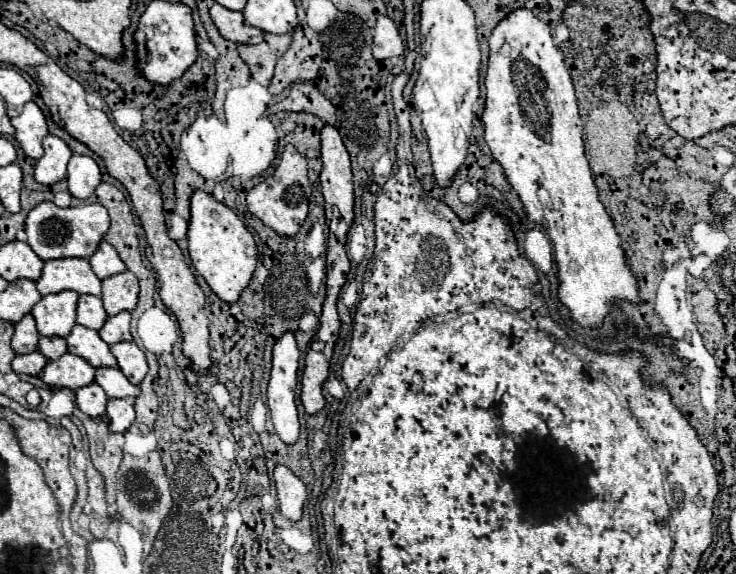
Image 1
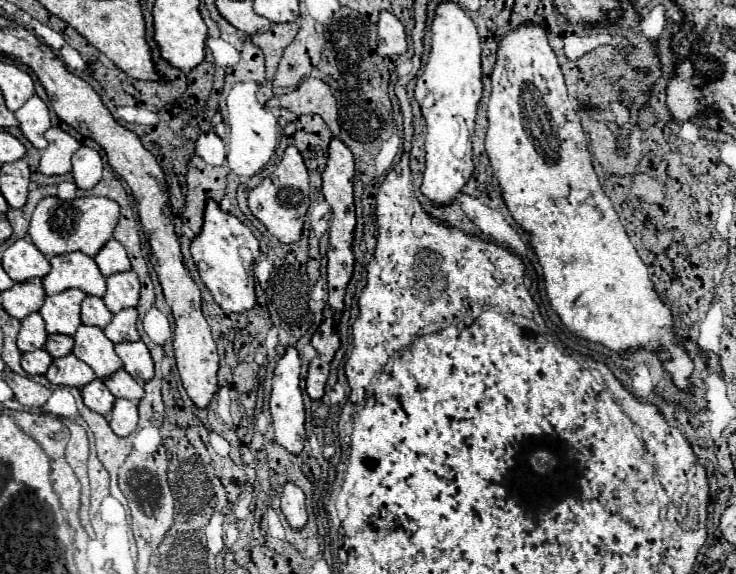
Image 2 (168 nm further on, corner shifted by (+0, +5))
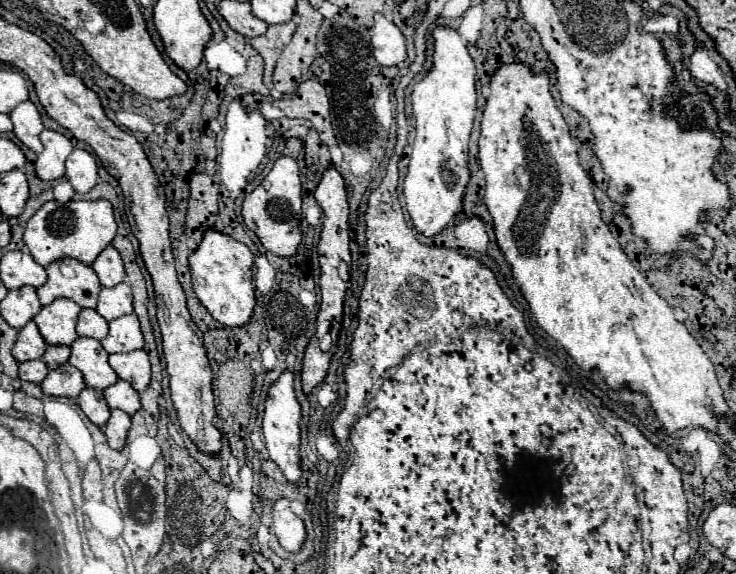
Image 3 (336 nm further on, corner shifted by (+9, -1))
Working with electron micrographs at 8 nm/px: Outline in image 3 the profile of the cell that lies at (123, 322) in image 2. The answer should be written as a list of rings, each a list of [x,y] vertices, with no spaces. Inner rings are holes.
[[[135,313],[123,315],[109,323],[109,333],[101,341],[107,353],[129,353],[135,349],[143,349],[145,339],[139,327],[139,319]]]

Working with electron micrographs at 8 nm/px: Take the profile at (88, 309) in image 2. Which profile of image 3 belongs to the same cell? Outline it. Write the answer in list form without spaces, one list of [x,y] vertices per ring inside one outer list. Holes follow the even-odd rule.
[[[83,309],[77,323],[77,335],[79,337],[93,337],[103,339],[109,331],[109,323],[95,311],[95,309]]]

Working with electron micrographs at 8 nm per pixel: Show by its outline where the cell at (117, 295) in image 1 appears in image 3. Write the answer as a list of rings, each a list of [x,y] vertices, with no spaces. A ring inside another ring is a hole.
[[[119,283],[111,289],[101,289],[99,303],[97,303],[99,315],[103,315],[107,321],[113,321],[117,317],[133,313],[133,299],[131,299],[131,287],[127,283]]]

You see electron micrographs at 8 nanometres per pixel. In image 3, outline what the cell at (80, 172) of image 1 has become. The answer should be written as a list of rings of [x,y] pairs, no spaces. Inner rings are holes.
[[[75,149],[67,157],[67,179],[77,193],[87,193],[97,185],[95,157],[83,149]]]

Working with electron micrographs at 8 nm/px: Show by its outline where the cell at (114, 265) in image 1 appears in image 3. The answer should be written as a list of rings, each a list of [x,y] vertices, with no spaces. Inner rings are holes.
[[[109,245],[91,265],[101,281],[103,287],[115,287],[125,279],[125,267],[121,261],[121,255],[113,245]]]

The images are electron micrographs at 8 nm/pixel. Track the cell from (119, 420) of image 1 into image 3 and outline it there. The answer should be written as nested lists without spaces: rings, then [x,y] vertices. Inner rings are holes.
[[[113,409],[107,425],[103,427],[105,437],[107,437],[107,443],[109,443],[111,449],[121,451],[125,447],[125,439],[127,439],[129,427],[131,427],[131,415],[127,415],[125,411]]]

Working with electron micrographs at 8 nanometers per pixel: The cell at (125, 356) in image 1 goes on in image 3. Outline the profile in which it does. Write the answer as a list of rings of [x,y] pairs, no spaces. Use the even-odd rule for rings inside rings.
[[[139,349],[121,355],[109,355],[109,365],[115,369],[119,379],[125,379],[133,385],[135,391],[145,391],[151,381],[151,363],[149,355]]]

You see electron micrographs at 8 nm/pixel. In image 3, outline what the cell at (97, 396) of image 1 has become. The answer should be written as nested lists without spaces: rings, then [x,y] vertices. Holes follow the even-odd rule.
[[[85,387],[79,397],[77,397],[77,405],[83,409],[83,413],[99,427],[103,427],[111,415],[111,409],[103,397],[101,391]]]

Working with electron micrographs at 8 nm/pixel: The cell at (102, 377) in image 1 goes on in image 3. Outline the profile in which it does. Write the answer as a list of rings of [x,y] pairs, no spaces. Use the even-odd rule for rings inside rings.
[[[119,379],[115,385],[107,387],[105,391],[105,399],[109,403],[111,409],[121,409],[129,415],[137,413],[141,409],[141,401],[139,401],[139,393],[123,379]]]

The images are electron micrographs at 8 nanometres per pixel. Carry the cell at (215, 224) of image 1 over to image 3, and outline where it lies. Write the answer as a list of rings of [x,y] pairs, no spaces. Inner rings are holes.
[[[213,229],[205,231],[197,251],[189,257],[193,291],[221,325],[243,327],[251,319],[251,309],[255,309],[255,287],[251,275],[253,259],[255,255],[247,245]]]

